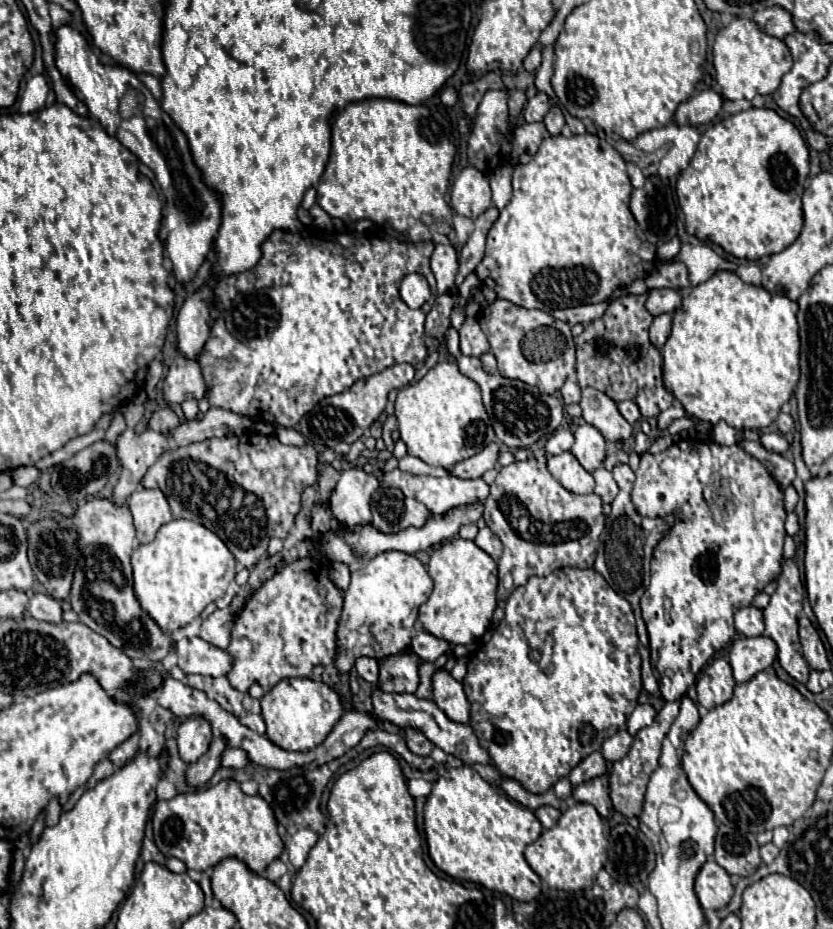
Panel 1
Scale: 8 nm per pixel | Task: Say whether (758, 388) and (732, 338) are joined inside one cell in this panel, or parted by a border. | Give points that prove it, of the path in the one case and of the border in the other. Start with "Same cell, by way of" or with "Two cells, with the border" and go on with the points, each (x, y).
Same cell, by way of (753, 366)

